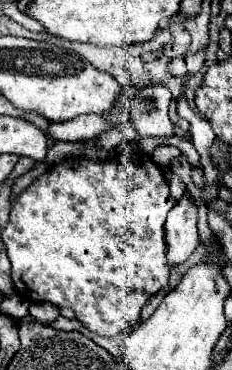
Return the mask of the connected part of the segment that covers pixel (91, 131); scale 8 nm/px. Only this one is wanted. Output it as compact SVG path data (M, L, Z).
M80 115L64 123L48 121L46 133L54 141L82 141L82 139L94 139L106 133L108 129L112 127L104 121L104 115Z

